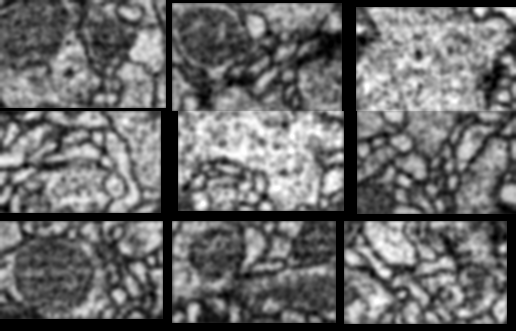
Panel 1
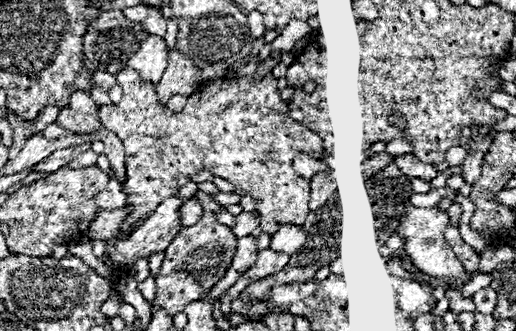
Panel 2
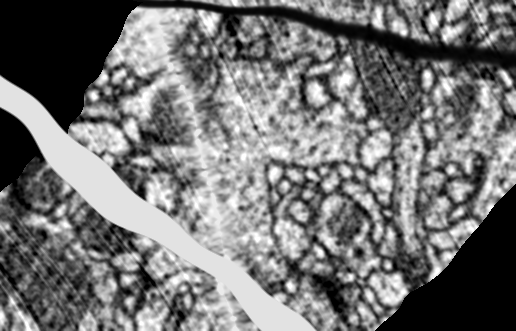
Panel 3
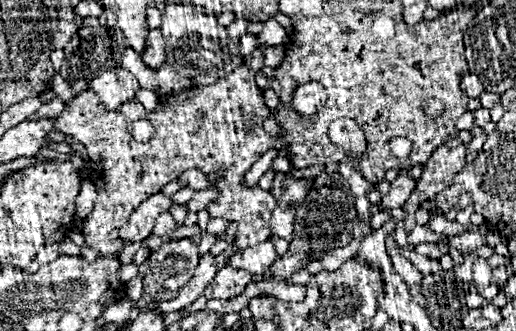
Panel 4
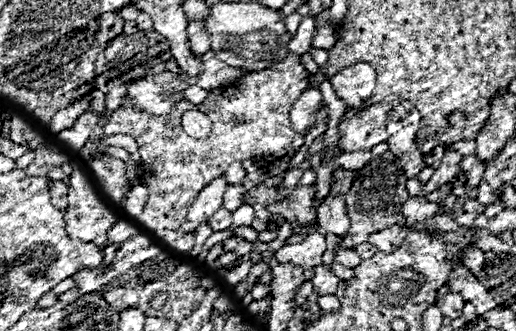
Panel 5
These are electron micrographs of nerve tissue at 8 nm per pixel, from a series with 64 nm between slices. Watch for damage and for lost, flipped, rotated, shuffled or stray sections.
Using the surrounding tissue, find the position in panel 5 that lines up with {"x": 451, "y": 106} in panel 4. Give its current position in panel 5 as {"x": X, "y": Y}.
{"x": 503, "y": 75}

